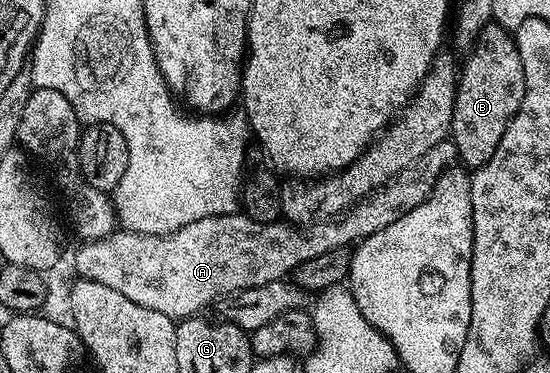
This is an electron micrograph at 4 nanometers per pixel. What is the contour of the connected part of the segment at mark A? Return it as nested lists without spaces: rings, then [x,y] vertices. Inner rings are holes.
[[[451,138],[434,145],[427,153],[422,153],[414,165],[406,165],[398,177],[394,177],[384,187],[379,187],[372,194],[361,199],[350,211],[343,215],[326,219],[311,225],[289,225],[284,221],[275,223],[259,223],[243,213],[231,215],[215,215],[202,217],[202,221],[194,221],[173,235],[139,235],[137,231],[117,229],[105,239],[89,239],[81,242],[76,251],[76,275],[81,279],[98,281],[102,285],[110,285],[110,289],[118,289],[122,297],[130,297],[130,301],[138,301],[138,305],[146,305],[146,309],[158,309],[158,313],[166,313],[166,317],[187,319],[195,316],[203,307],[215,304],[224,295],[233,295],[242,289],[254,289],[254,285],[266,285],[266,281],[278,281],[291,276],[298,265],[310,261],[310,257],[318,257],[318,253],[326,253],[339,247],[351,248],[360,240],[378,233],[378,229],[386,229],[386,225],[394,225],[398,217],[406,217],[410,209],[422,205],[426,197],[434,189],[438,177],[457,162],[456,146]]]

